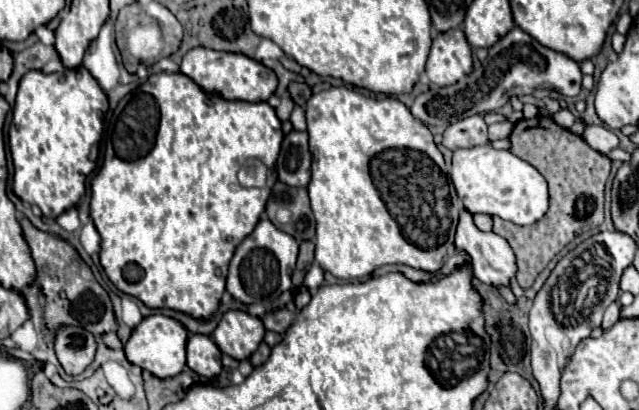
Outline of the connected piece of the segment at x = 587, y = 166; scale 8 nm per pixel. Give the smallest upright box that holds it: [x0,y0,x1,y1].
[494,117,610,289]

